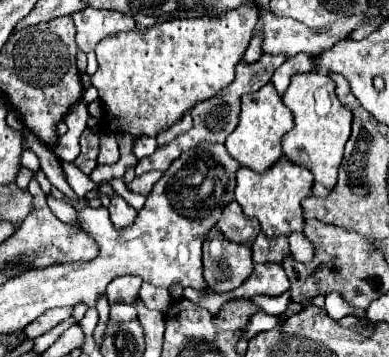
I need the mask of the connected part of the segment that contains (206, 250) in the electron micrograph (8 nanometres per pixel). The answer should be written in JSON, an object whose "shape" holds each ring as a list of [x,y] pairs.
{"shape":[[[213,228],[203,244],[203,270],[213,292],[231,292],[253,272],[251,246],[235,244]]]}

